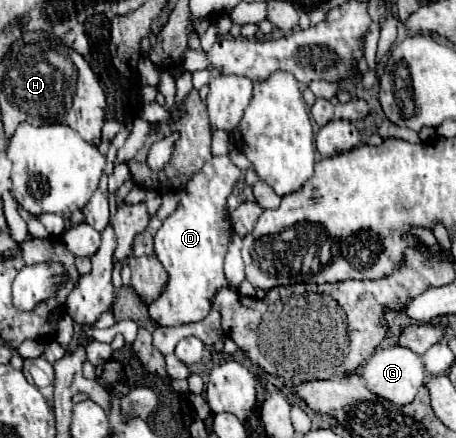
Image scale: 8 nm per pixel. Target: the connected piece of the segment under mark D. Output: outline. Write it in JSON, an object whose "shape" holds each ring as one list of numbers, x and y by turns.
{"shape":[[228,155,222,157,212,157,188,183,186,189,180,193,180,203,176,211,162,221,162,227,154,235,154,251,158,261,162,263,164,271,168,273,168,283,160,297,148,305,150,317,164,327,176,327,176,325,188,325,188,323,198,323,202,321,210,309,212,309,212,299,214,295,226,285,224,279,224,255,230,245,230,233,232,233,232,221,230,213,226,207,226,199,232,195,234,185,238,183,242,171,232,163]]}

